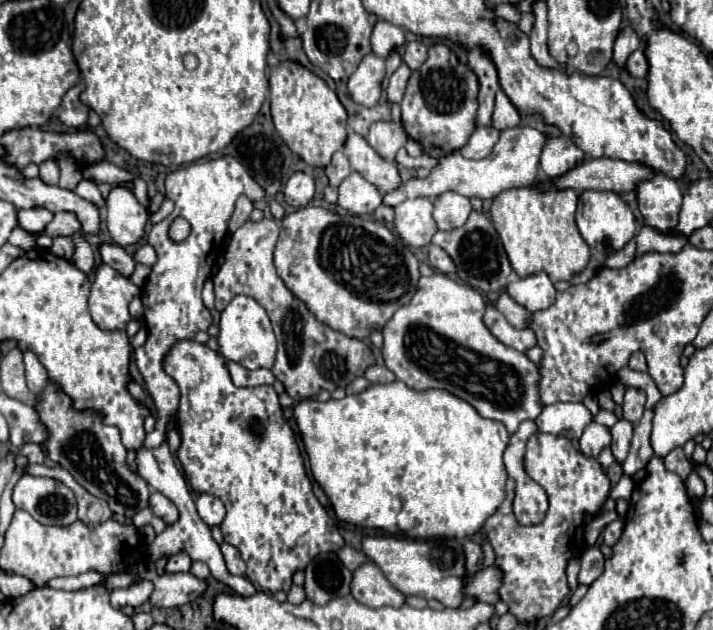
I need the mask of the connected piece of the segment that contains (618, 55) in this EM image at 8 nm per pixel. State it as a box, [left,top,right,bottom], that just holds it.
[614,25,640,67]

